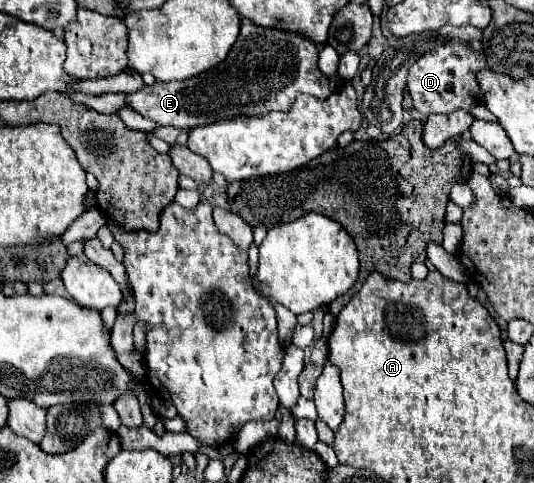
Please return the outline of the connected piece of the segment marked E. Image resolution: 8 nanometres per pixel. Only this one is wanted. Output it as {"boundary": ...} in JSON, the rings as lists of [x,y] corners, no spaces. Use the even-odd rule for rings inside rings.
{"boundary":[[[244,19],[238,41],[222,63],[186,81],[156,81],[152,87],[144,85],[128,95],[128,105],[158,125],[192,129],[240,115],[286,111],[300,91],[318,99],[330,95],[328,77],[318,69],[318,47],[302,35],[258,27]]]}

